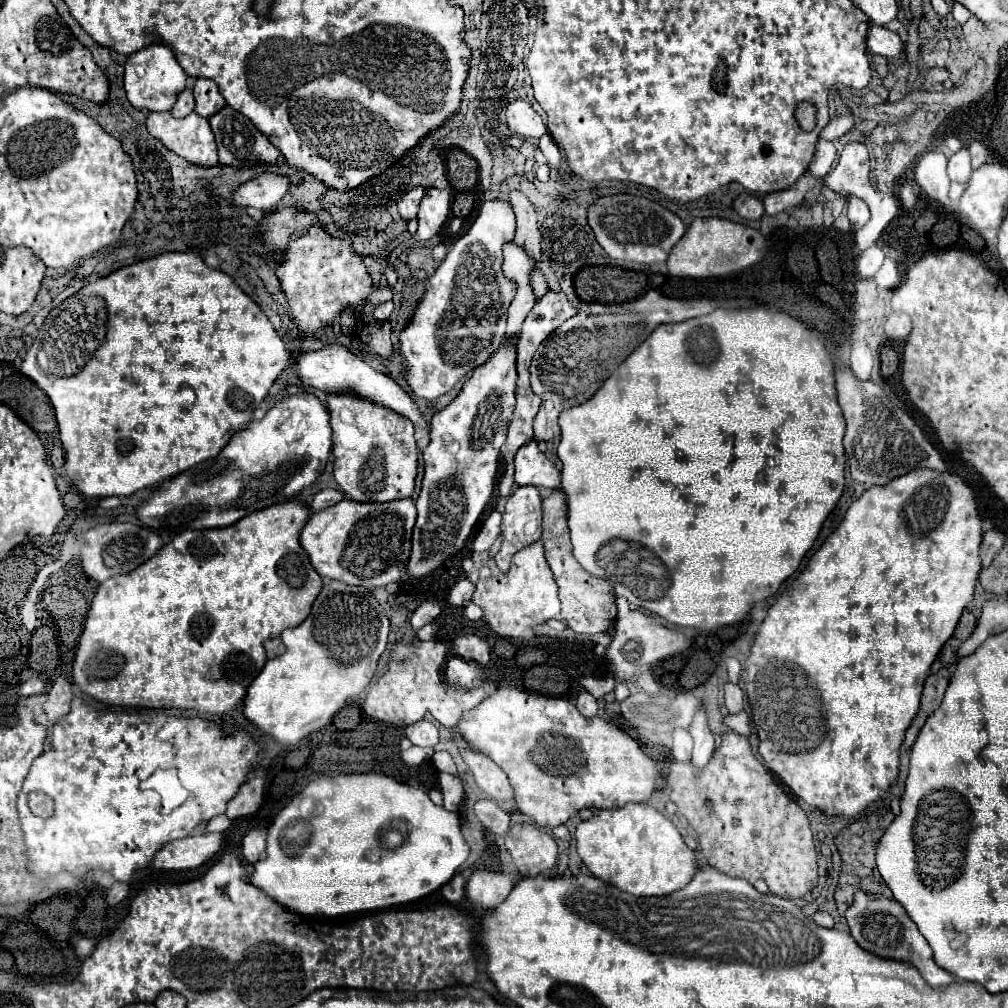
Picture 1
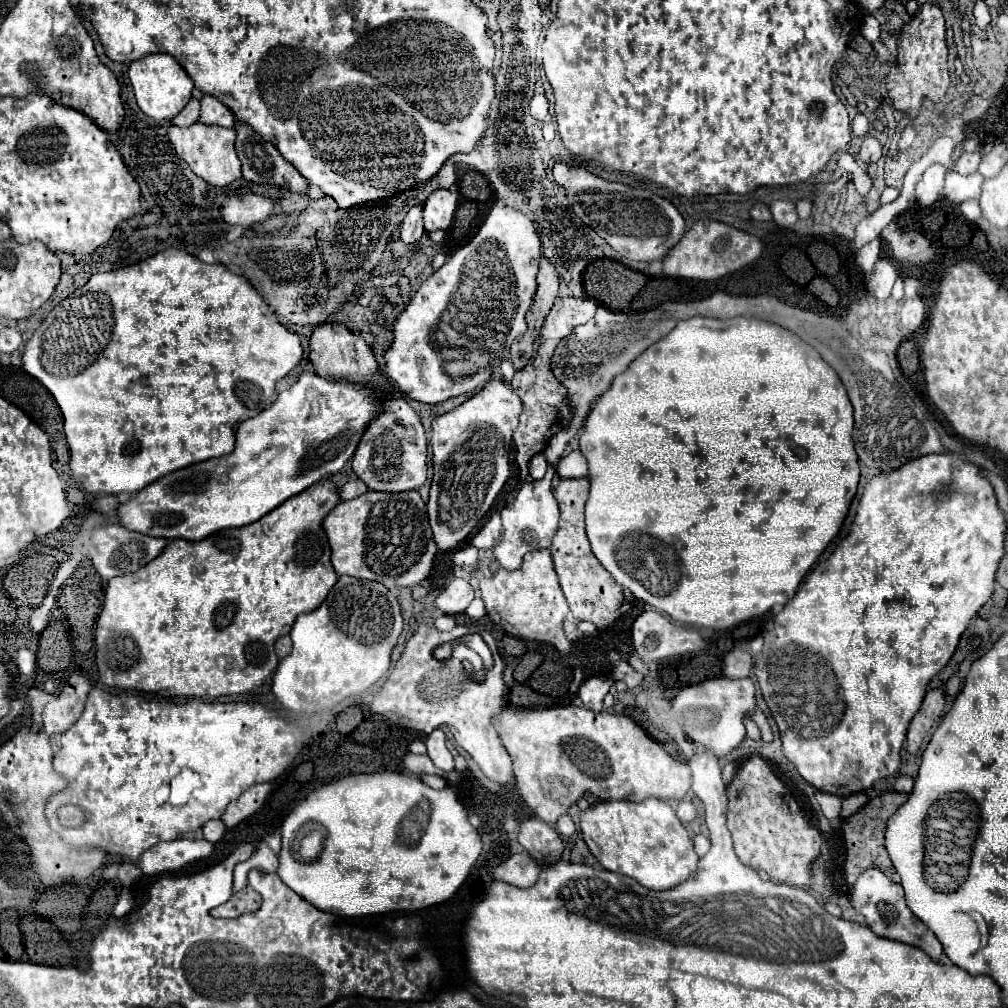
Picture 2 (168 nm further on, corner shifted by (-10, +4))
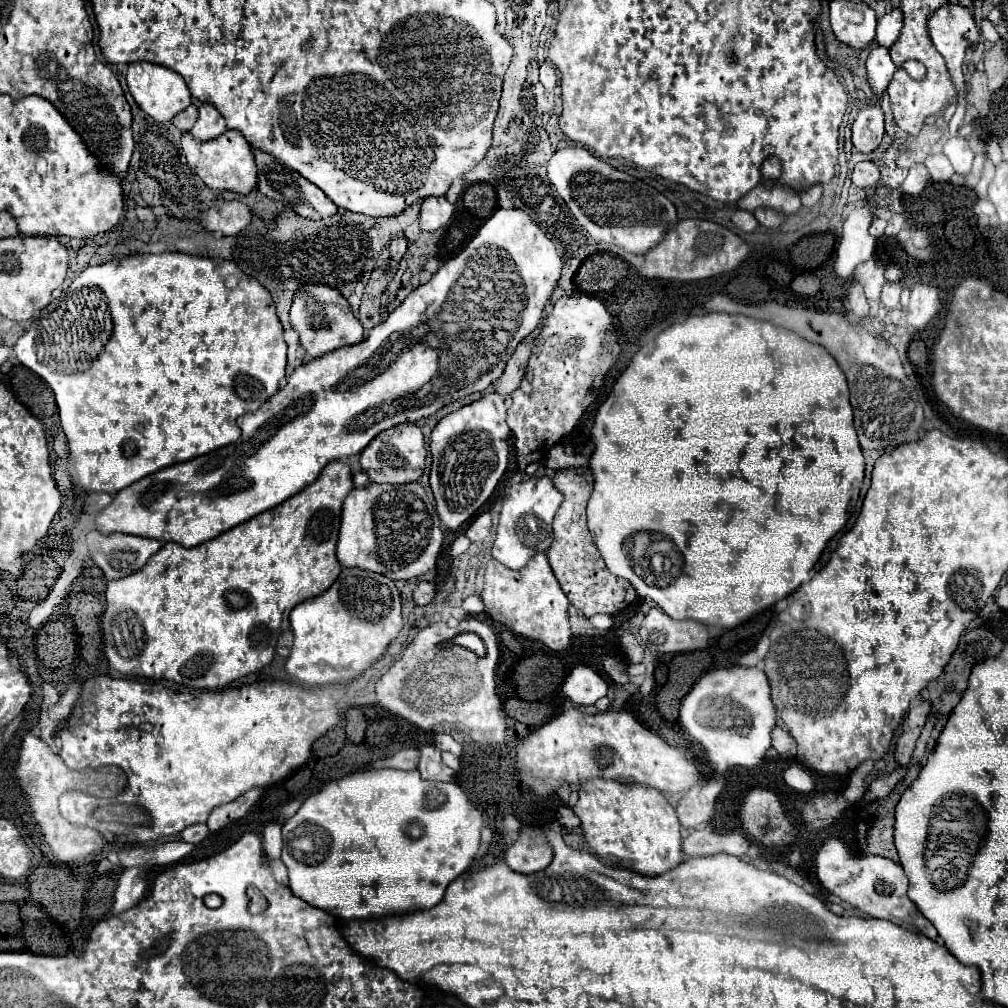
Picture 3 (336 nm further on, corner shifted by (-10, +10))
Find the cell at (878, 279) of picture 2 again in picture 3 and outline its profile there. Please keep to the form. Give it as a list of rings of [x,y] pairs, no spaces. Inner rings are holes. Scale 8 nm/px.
[[[895,282],[895,284],[885,284],[883,286],[883,292],[881,292],[881,300],[887,304],[887,306],[899,306],[899,294],[901,294],[901,284]]]

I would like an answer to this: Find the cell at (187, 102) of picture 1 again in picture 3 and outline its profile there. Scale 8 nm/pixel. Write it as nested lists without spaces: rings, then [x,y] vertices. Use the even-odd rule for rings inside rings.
[[[189,104],[189,106],[187,106],[183,112],[179,112],[171,122],[173,122],[181,132],[185,132],[185,130],[191,130],[191,128],[193,128],[195,120],[197,120],[197,106],[195,106],[195,104]]]

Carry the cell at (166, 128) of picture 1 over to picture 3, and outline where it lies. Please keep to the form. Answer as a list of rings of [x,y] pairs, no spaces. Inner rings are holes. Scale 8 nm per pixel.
[[[225,130],[219,138],[213,138],[211,142],[195,142],[195,138],[191,138],[191,132],[183,132],[181,148],[187,156],[187,162],[195,168],[195,172],[209,188],[247,194],[257,186],[257,168],[251,146],[243,138],[243,134],[239,134],[239,130]]]

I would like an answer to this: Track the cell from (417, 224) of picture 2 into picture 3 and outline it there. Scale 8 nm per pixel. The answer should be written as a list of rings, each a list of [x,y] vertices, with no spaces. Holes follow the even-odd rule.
[[[399,236],[399,238],[395,238],[395,240],[391,242],[391,246],[389,246],[389,250],[391,250],[391,258],[399,262],[399,260],[403,258],[405,250],[407,250],[407,244],[409,244],[409,240],[407,240],[405,236]]]

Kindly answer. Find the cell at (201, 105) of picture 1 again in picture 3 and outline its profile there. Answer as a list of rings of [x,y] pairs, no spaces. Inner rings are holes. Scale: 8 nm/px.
[[[203,102],[199,106],[199,118],[197,118],[195,126],[191,128],[193,138],[205,142],[205,140],[221,136],[225,130],[227,130],[227,126],[225,126],[225,120],[219,114],[219,110],[215,110],[215,106],[211,106],[209,102]]]

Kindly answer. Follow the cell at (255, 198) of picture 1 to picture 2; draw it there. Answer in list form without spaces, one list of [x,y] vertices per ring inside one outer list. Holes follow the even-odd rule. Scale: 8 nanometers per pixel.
[[[245,194],[243,198],[229,196],[221,206],[221,218],[227,224],[239,224],[239,226],[253,226],[271,216],[275,208],[275,202],[271,198],[263,198],[257,194]]]

